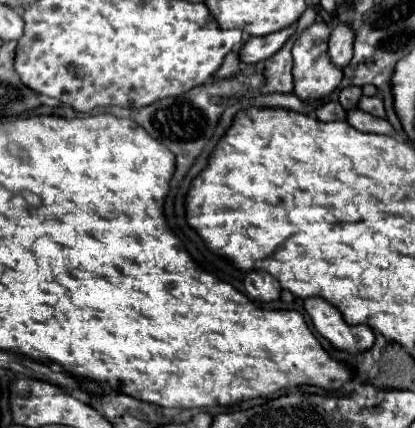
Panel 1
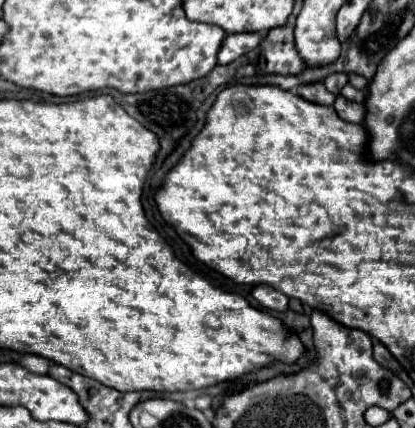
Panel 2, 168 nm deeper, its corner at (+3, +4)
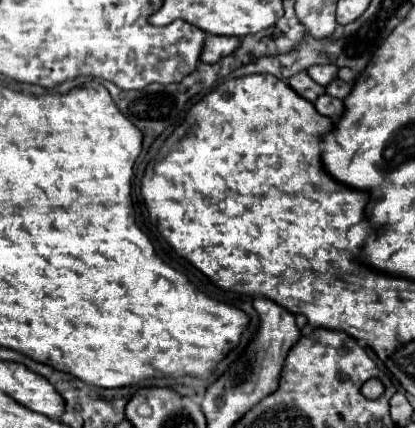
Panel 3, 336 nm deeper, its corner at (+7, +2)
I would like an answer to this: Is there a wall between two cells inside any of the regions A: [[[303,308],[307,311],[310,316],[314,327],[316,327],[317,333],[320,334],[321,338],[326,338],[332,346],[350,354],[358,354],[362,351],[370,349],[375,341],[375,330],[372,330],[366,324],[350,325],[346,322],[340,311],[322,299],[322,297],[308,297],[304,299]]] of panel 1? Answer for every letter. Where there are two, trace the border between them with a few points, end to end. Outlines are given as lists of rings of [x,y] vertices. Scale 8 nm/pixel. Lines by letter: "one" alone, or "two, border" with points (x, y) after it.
A: one

